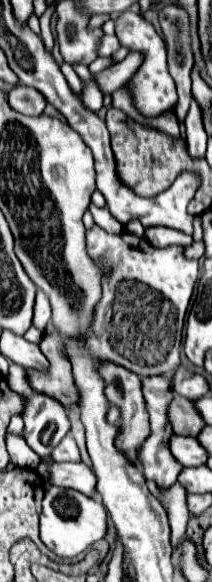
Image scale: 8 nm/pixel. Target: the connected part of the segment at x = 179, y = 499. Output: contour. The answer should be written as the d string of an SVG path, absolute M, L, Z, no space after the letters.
M147 481L148 490L160 500L160 504L166 508L170 518L171 546L176 550L182 542L182 536L186 532L188 522L188 508L186 508L186 490L178 482L170 486L168 490L160 490L154 481Z

